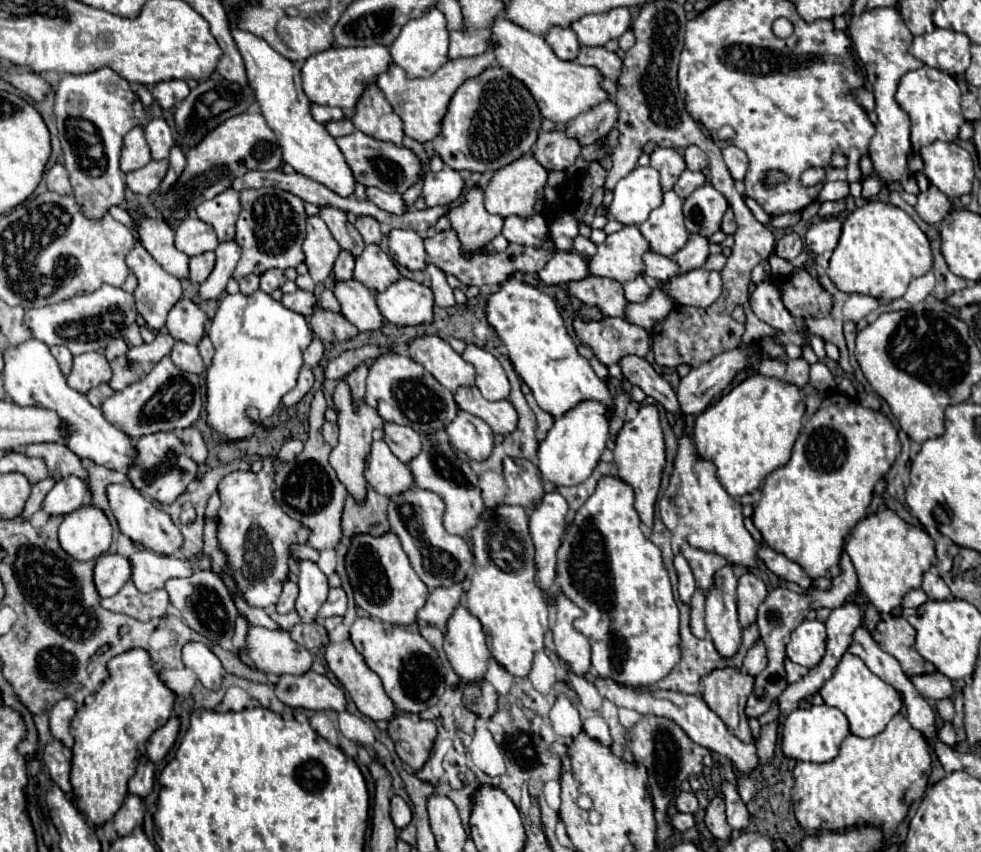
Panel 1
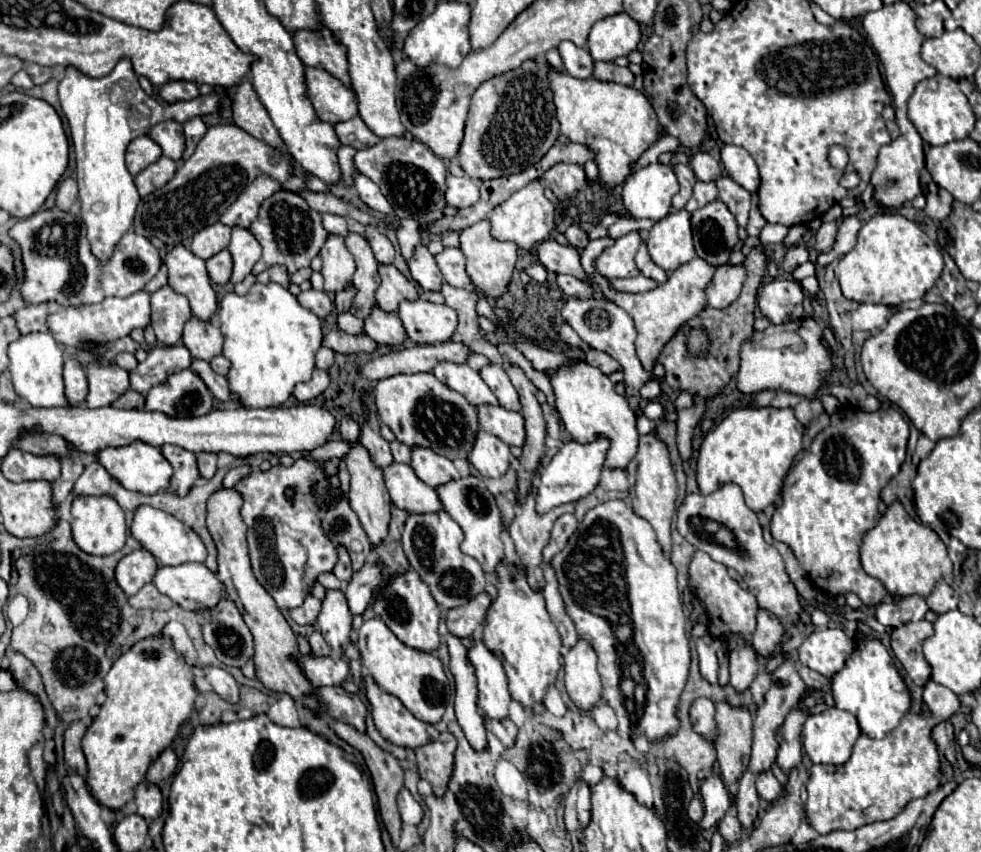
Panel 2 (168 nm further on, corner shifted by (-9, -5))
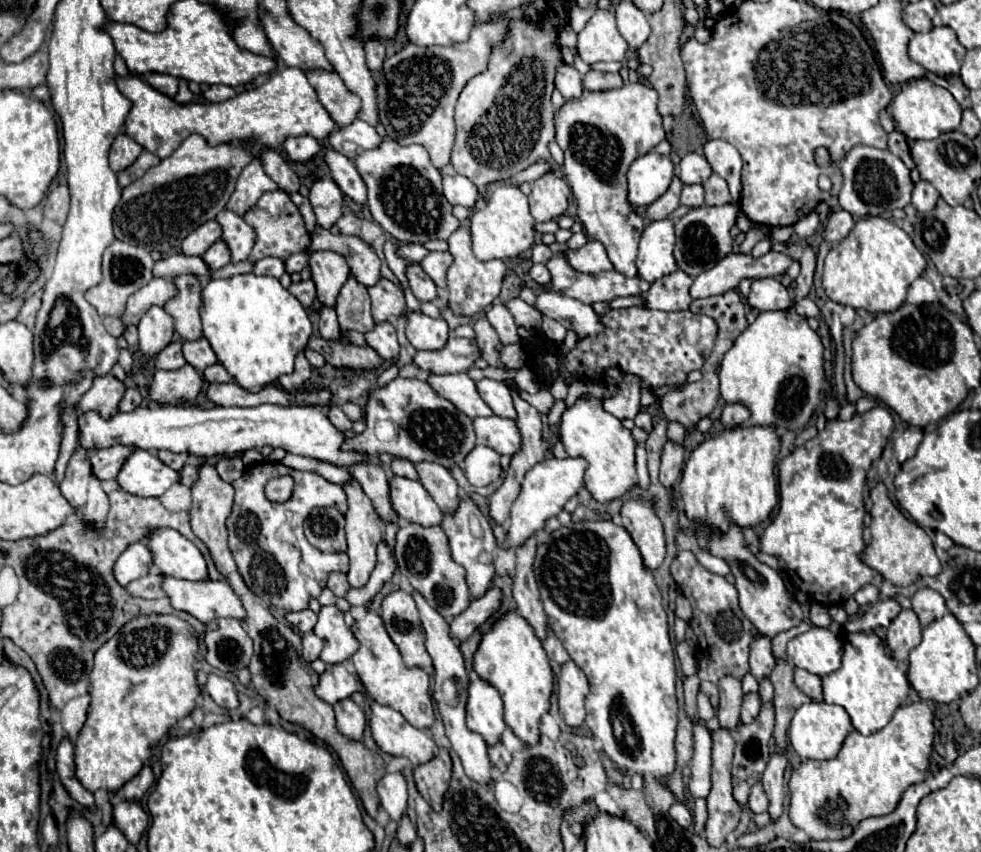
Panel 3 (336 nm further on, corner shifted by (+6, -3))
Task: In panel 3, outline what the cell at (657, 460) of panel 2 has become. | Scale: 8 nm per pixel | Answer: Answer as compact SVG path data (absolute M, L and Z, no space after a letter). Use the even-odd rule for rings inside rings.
M629 500L621 508L623 528L637 544L647 570L657 570L665 558L663 526L657 518L653 504L643 500Z

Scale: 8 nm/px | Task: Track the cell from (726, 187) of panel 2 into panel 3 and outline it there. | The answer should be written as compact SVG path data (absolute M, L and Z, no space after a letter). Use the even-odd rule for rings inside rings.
M711 174L709 180L703 182L703 188L705 188L705 204L717 206L717 204L731 202L731 196L729 196L729 190L727 190L727 182L721 176Z

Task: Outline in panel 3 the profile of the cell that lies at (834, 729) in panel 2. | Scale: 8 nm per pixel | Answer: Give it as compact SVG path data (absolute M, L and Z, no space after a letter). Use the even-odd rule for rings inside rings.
M809 702L797 708L791 726L789 726L789 742L793 750L799 754L801 760L815 758L815 760L829 760L835 758L847 738L847 734L853 730L851 718L845 712L845 708L825 702Z

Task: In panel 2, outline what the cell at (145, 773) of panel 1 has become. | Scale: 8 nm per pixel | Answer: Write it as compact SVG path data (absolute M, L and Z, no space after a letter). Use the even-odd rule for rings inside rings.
M140 782L136 786L136 806L138 806L138 814L144 816L146 820L158 818L158 814L162 810L160 788L150 782Z

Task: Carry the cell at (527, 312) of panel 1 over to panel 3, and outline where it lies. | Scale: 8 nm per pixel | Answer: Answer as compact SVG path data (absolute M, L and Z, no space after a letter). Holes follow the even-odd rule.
M581 398L575 402L573 408L567 408L561 416L561 442L571 458L585 458L587 460L587 470L585 470L585 488L591 492L591 496L605 504L615 498L621 498L627 490L631 490L637 484L637 472L635 472L635 440L627 428L623 428L621 420L615 416L607 414L603 410L603 402L597 398Z

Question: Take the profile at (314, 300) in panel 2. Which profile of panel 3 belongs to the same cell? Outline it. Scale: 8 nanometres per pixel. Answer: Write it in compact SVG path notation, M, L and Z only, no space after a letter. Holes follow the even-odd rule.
M301 280L297 284L291 284L289 286L289 292L305 306L309 308L313 302L315 302L315 284L313 280Z

